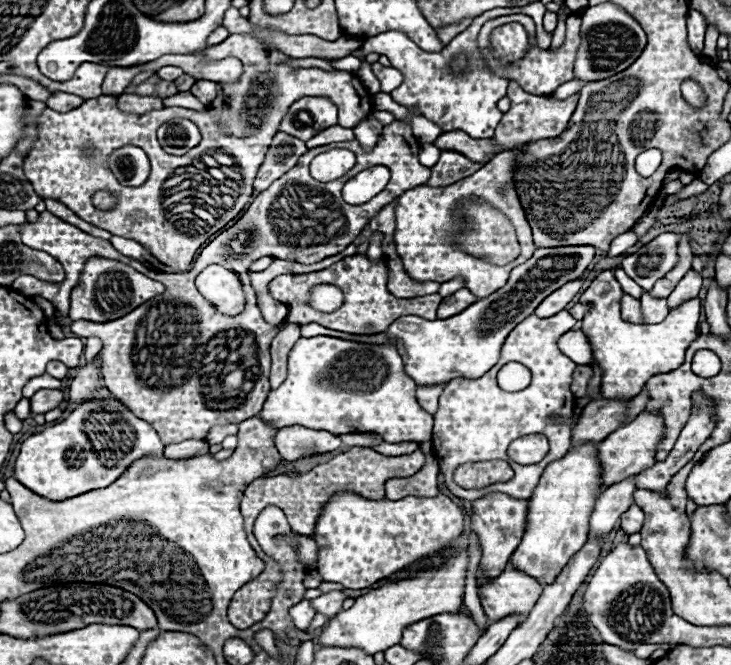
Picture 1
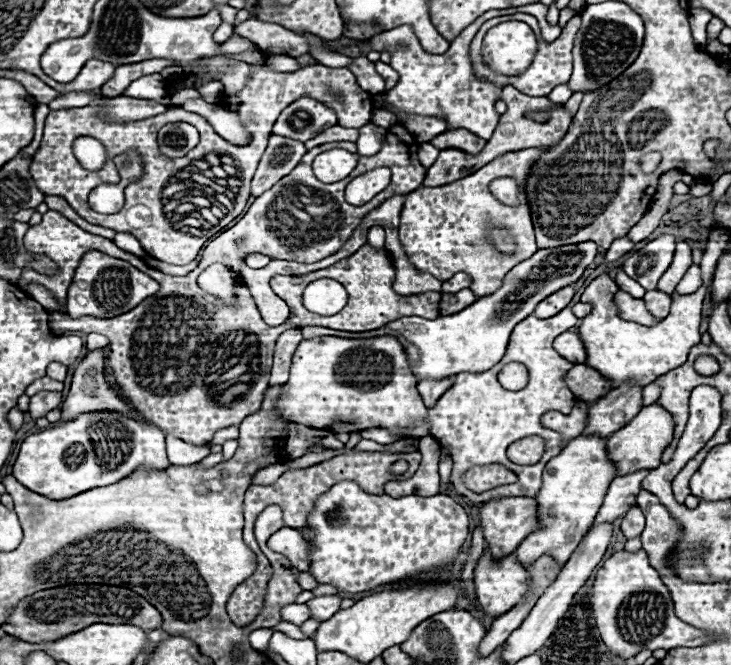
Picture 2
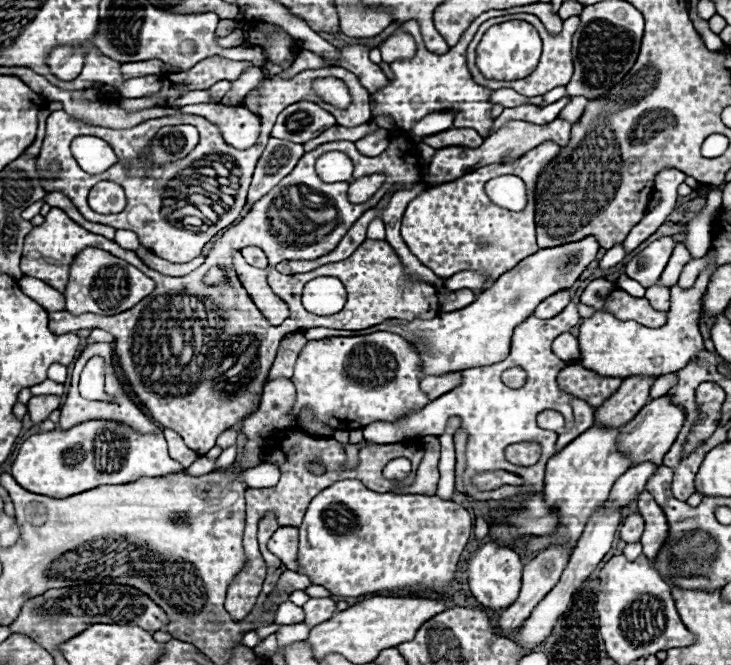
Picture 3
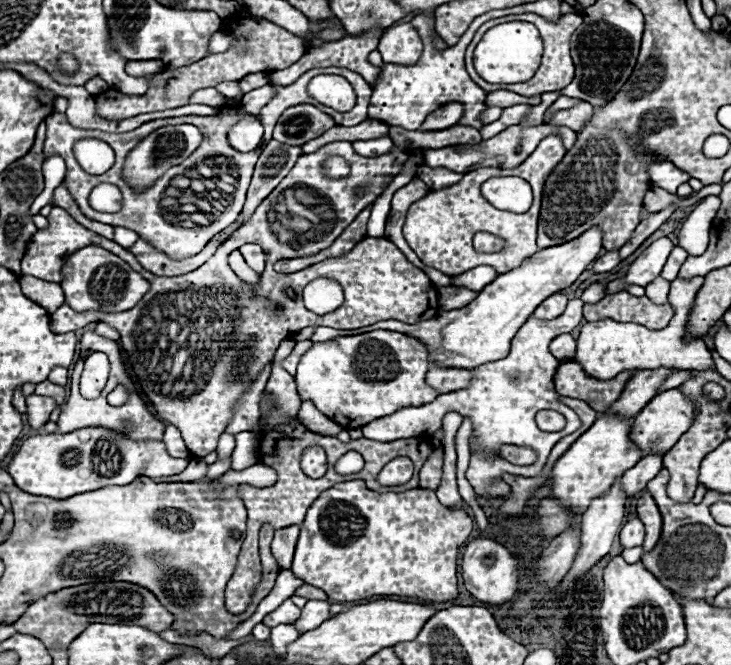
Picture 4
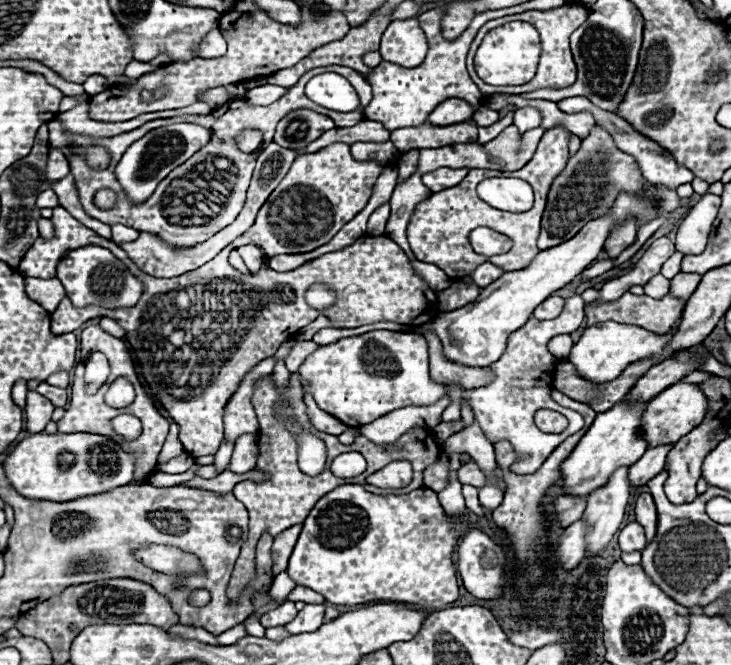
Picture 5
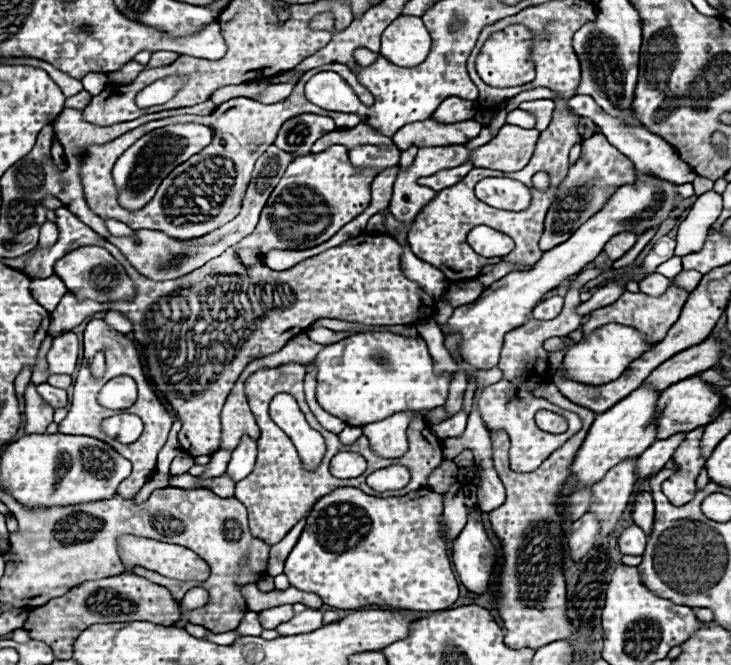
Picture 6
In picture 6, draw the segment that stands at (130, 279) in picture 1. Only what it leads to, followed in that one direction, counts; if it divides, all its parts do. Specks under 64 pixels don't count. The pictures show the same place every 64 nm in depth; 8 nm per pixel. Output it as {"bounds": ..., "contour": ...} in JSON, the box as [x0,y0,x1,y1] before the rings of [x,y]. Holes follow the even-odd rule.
{"bounds":[54,246,134,302],"contour":[[[84,246],[68,252],[54,264],[54,274],[64,280],[68,290],[74,292],[78,300],[92,298],[98,302],[112,302],[112,300],[126,300],[134,296],[134,284],[126,276],[124,268],[110,256],[106,248],[100,246]]]}

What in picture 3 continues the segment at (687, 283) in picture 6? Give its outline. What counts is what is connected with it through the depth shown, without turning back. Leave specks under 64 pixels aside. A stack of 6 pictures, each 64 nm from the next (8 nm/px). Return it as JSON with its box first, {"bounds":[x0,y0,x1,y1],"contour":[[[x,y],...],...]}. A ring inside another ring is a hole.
{"bounds":[578,268,714,378],"contour":[[[706,268],[696,278],[692,288],[684,290],[684,288],[678,288],[678,284],[670,288],[672,310],[668,314],[668,322],[662,328],[646,328],[636,322],[620,322],[612,314],[602,312],[604,300],[614,290],[614,284],[604,278],[590,282],[580,302],[596,308],[596,314],[584,320],[580,326],[580,336],[578,336],[580,364],[584,368],[590,368],[594,374],[606,376],[606,378],[618,378],[618,376],[628,378],[628,376],[638,376],[638,374],[662,376],[662,374],[678,372],[686,368],[686,364],[690,364],[698,356],[698,352],[706,350],[704,338],[700,336],[700,330],[698,330],[698,316],[700,316],[698,310],[700,310],[700,300],[702,300],[702,294],[706,292],[712,272],[714,268]]]}

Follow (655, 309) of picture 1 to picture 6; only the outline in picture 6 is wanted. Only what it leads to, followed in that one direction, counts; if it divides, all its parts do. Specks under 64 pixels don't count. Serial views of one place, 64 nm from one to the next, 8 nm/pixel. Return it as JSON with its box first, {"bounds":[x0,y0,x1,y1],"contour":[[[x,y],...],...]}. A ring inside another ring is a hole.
{"bounds":[638,274,670,296],"contour":[[[650,274],[638,284],[640,284],[640,292],[650,294],[650,296],[660,296],[662,292],[666,292],[670,280],[666,276],[662,276],[662,274]]]}

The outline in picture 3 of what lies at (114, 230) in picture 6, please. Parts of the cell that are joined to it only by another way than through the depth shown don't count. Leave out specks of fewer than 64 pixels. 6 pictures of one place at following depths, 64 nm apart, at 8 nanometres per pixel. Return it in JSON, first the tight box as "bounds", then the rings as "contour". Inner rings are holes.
{"bounds":[114,230,138,250],"contour":[[[116,230],[116,238],[114,238],[116,244],[120,244],[122,248],[126,250],[136,250],[138,248],[138,236],[132,232],[132,230]]]}

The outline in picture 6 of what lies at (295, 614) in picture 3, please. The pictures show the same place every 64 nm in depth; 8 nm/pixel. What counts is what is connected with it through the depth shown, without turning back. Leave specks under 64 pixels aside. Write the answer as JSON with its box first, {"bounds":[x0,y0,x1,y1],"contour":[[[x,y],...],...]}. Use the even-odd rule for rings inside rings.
{"bounds":[258,604,294,628],"contour":[[[288,604],[274,606],[274,608],[268,608],[268,610],[258,612],[258,618],[260,618],[262,628],[276,628],[278,624],[282,624],[282,620],[290,620],[292,616],[294,616],[294,610]]]}

